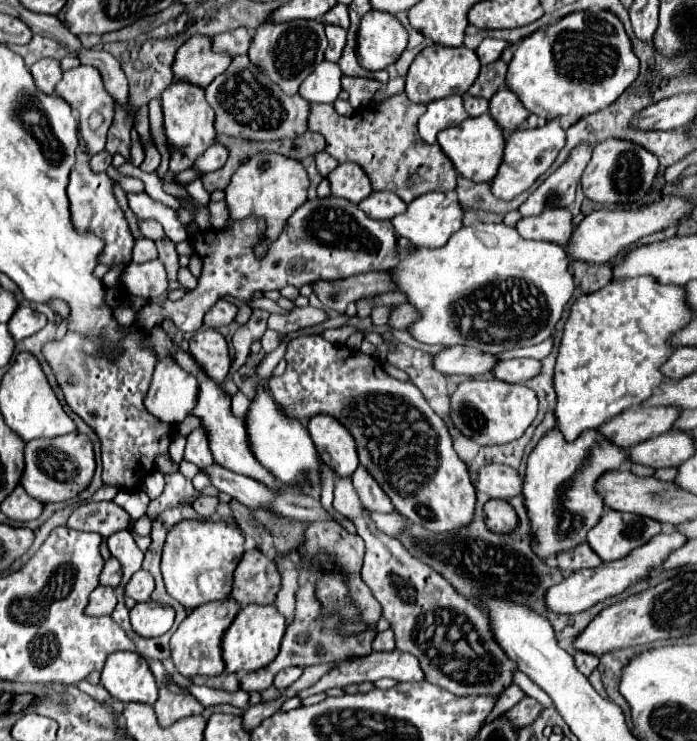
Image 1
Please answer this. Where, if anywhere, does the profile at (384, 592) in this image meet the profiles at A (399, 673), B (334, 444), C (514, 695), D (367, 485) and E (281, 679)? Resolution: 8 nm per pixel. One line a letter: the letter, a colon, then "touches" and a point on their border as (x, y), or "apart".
A: touches (415, 658)
B: touches (342, 477)
C: touches (505, 689)
D: touches (357, 494)
E: apart

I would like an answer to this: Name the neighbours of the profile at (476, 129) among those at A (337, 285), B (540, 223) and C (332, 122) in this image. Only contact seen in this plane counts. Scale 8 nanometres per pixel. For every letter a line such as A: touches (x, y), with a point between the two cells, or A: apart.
A: apart
B: apart
C: touches (447, 157)

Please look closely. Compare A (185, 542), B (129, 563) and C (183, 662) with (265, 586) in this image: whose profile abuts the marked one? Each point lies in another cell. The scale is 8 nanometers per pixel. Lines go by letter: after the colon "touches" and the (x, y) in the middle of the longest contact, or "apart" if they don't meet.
A: touches (233, 574)
B: apart
C: touches (235, 601)

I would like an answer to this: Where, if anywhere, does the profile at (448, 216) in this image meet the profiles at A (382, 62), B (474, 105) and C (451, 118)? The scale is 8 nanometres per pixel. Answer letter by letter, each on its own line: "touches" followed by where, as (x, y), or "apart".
A: apart
B: apart
C: apart

